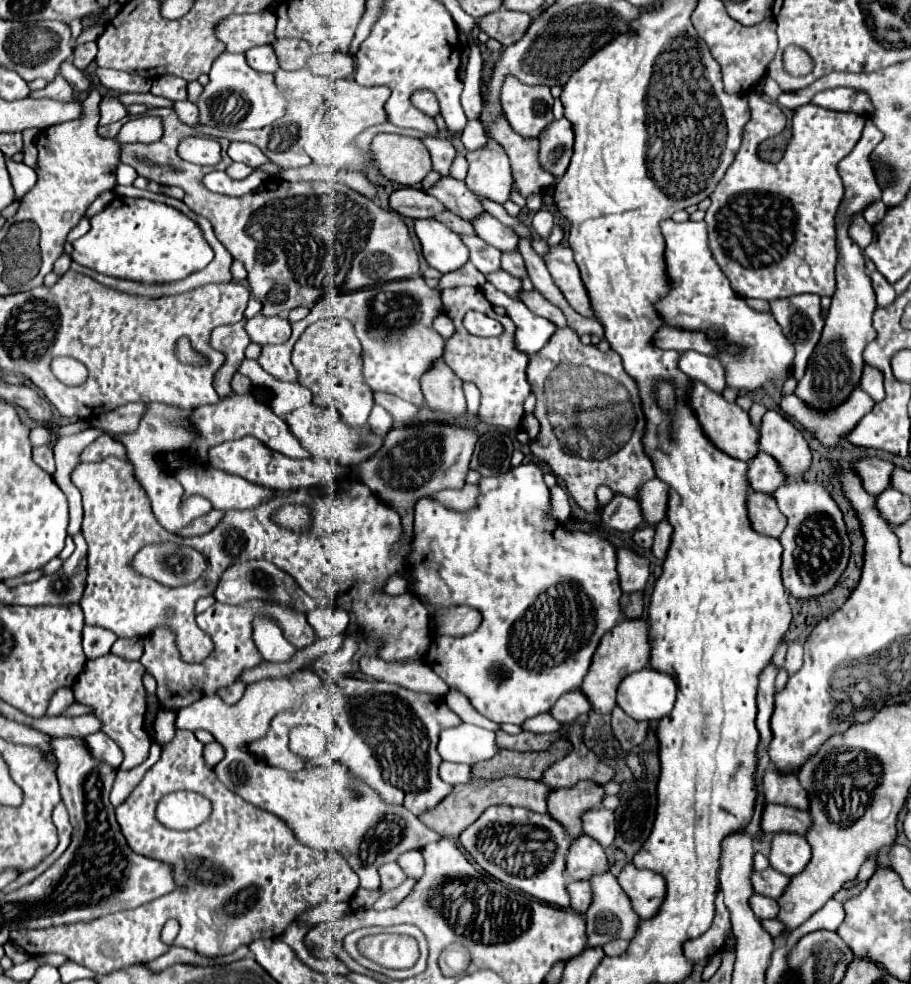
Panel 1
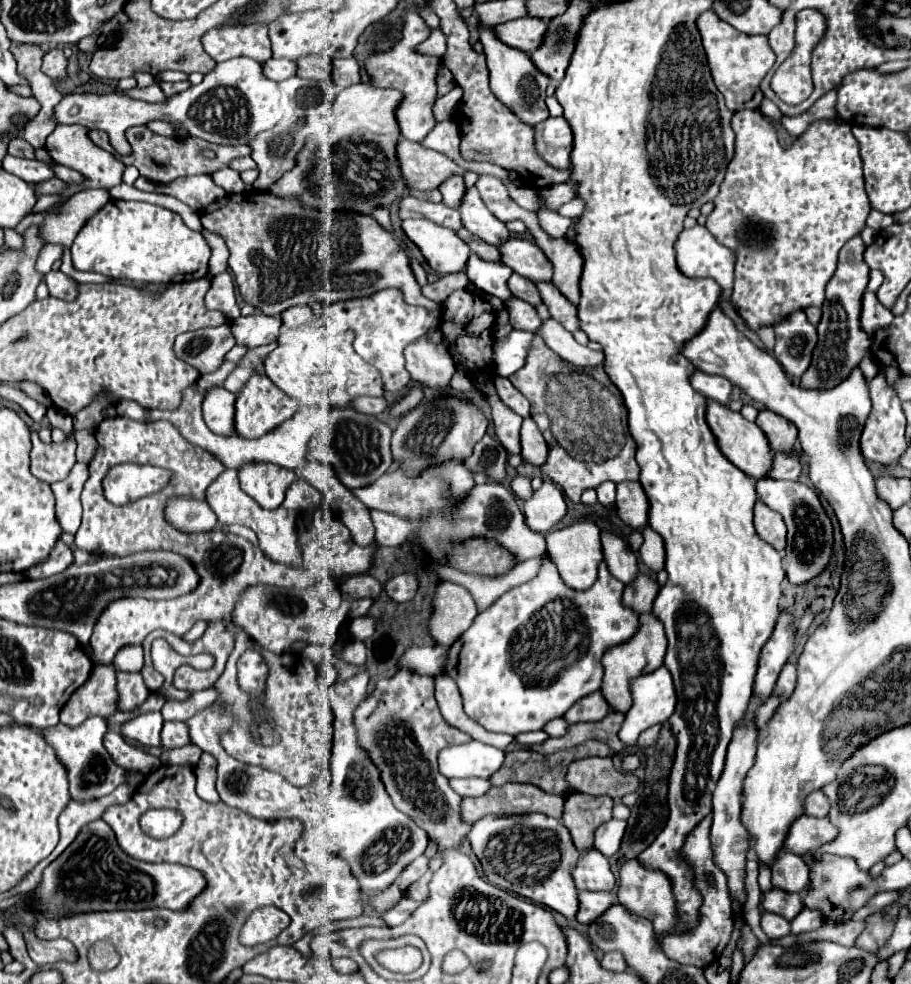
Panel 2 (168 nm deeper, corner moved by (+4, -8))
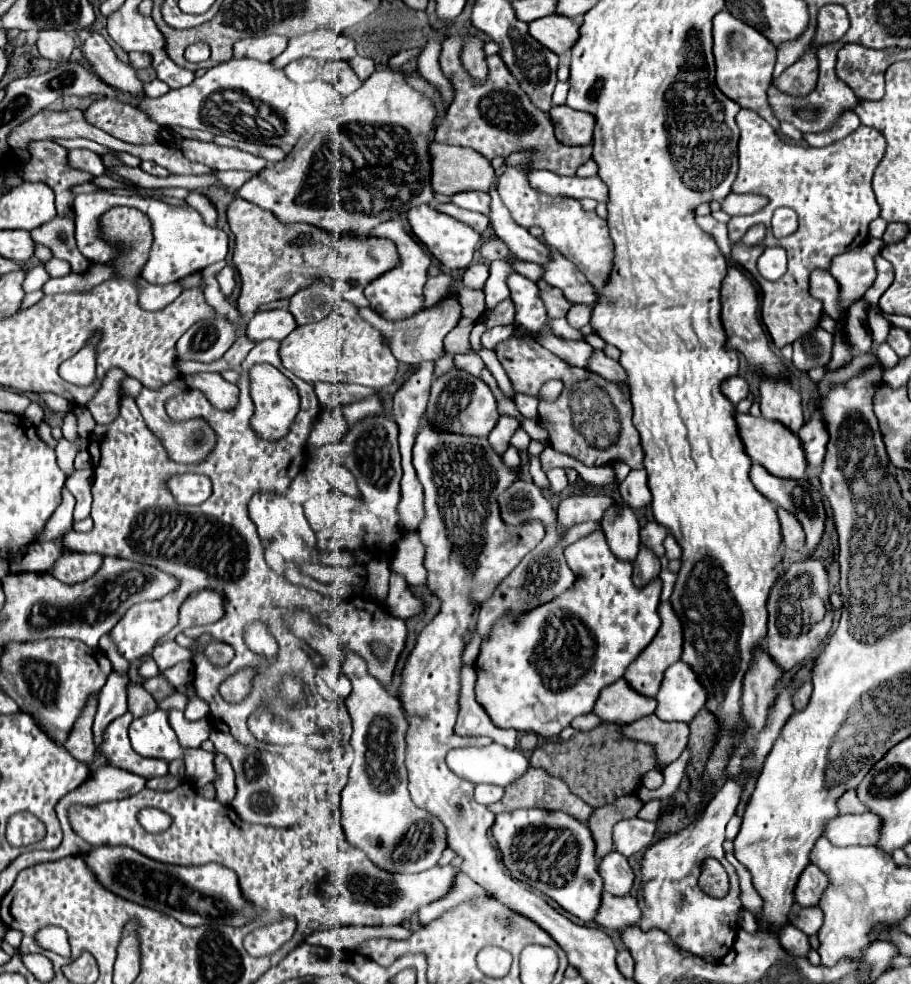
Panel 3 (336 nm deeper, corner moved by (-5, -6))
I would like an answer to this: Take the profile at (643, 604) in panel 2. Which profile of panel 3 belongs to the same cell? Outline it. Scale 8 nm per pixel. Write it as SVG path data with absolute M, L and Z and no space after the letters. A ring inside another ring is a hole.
M641 545L639 553L637 553L635 561L633 561L633 583L637 587L643 587L651 579L659 577L659 569L661 569L659 557L651 549Z

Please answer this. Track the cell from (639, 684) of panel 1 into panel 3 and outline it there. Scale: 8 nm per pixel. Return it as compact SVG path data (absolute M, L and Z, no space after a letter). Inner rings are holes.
M673 663L665 671L659 695L655 697L659 701L655 715L661 721L691 723L707 703L703 689L705 687L699 683L695 671L687 663Z

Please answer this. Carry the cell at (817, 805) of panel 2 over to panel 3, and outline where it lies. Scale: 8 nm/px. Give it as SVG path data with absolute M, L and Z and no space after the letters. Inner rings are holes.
M847 791L847 795L843 795L843 799L839 799L839 811L841 813L865 813L869 809L859 801L855 791Z

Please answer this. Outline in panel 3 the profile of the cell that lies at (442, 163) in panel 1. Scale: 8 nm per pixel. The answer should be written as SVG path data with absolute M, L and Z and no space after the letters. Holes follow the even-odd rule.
M465 191L465 193L453 195L451 201L457 207L461 207L461 209L477 211L477 213L483 213L483 215L489 213L489 205L491 205L491 197L489 195L483 195L481 191Z

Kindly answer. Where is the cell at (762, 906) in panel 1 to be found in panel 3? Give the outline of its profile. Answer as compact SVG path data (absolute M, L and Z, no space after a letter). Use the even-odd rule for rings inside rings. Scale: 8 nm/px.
M787 925L787 927L781 929L779 943L781 943L781 947L783 947L787 953L791 953L791 955L795 955L795 957L805 957L805 959L807 959L807 953L809 953L809 949L811 949L807 935L803 935L797 927L791 927L791 925Z

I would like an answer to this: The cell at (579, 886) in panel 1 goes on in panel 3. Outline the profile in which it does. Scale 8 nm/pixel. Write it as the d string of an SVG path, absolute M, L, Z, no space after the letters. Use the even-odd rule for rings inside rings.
M603 893L601 909L595 917L597 925L601 925L603 929L611 929L611 931L623 931L627 927L637 925L639 919L641 919L641 909L635 897L627 895L623 899L615 899L613 895Z

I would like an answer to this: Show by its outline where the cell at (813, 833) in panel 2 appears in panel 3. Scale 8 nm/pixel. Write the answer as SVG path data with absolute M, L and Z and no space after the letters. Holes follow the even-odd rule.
M873 813L839 815L827 825L825 837L835 845L875 845L881 831L881 821Z

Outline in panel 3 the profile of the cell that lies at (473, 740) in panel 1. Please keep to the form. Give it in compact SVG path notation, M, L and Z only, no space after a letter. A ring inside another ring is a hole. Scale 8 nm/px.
M493 743L491 747L483 747L483 749L475 749L475 747L469 747L469 749L455 749L447 755L447 765L451 767L451 771L455 771L459 777L463 779L471 779L473 783L493 783L493 785L501 785L501 787L507 787L511 785L515 779L519 779L521 775L527 773L529 769L529 759L513 749L505 749L497 743Z

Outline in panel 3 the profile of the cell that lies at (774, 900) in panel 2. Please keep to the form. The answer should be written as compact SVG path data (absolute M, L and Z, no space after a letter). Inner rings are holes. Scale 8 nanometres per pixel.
M797 903L791 907L789 913L789 923L795 925L799 931L803 931L805 935L817 935L821 925L823 925L823 913L819 907L799 907Z

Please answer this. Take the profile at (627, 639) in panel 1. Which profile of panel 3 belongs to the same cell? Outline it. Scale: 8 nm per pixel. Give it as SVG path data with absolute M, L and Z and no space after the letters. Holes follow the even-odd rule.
M669 601L659 605L659 615L661 615L661 621L663 621L659 633L647 645L647 651L643 651L643 655L639 655L639 659L635 659L635 663L627 669L627 675L625 675L625 679L631 683L631 687L635 691L639 691L641 695L647 695L647 697L655 697L657 695L657 691L661 687L661 681L663 681L665 669L669 665L673 665L675 661L679 661L679 657L683 653L683 627L681 627L681 621L675 615L675 611L673 611Z

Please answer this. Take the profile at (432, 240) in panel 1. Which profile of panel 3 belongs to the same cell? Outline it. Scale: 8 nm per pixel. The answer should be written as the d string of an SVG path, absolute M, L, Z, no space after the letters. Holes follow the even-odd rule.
M419 205L415 209L411 209L407 213L407 219L409 219L409 225L411 225L411 231L415 233L415 237L427 245L427 249L431 251L431 255L443 265L447 267L449 271L461 271L465 267L469 267L471 259L473 259L473 253L481 241L481 235L477 231L473 231L469 225L445 215L445 213L439 213L437 209L433 209L431 205Z

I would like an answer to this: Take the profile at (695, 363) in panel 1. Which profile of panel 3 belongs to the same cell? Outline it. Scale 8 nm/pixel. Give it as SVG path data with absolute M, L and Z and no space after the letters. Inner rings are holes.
M735 375L735 377L729 377L729 379L721 385L721 389L723 389L725 397L731 399L735 405L737 405L741 399L745 399L747 393L749 393L747 381L745 381L743 377L737 377L737 375Z

